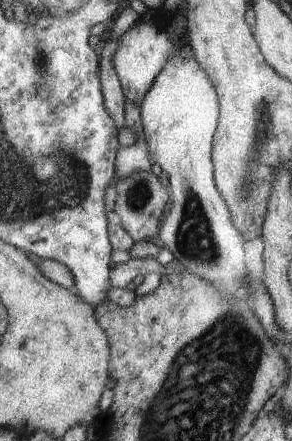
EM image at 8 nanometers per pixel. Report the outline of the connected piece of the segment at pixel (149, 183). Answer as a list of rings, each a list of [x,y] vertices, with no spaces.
[[[137,171],[130,177],[121,179],[116,186],[118,195],[115,199],[115,212],[122,220],[122,225],[133,237],[133,243],[149,240],[157,236],[162,227],[161,216],[165,215],[171,202],[169,188],[161,184],[161,180],[151,171]]]

